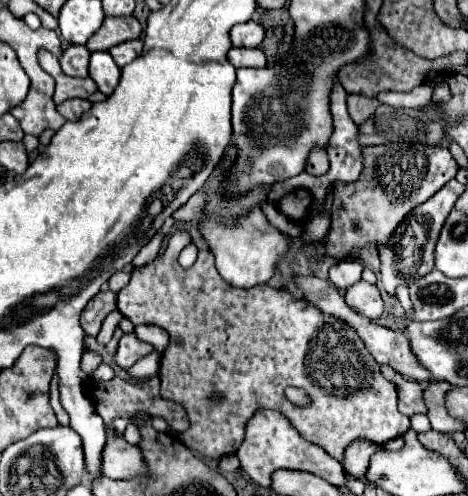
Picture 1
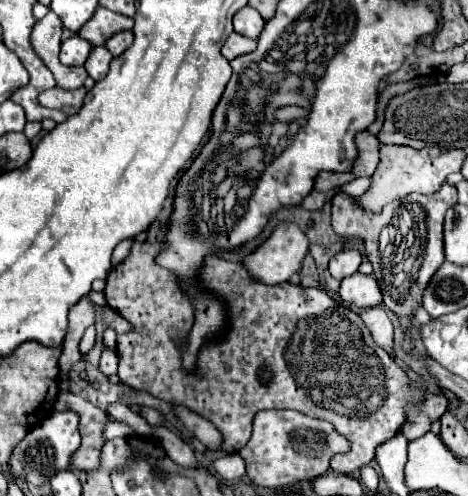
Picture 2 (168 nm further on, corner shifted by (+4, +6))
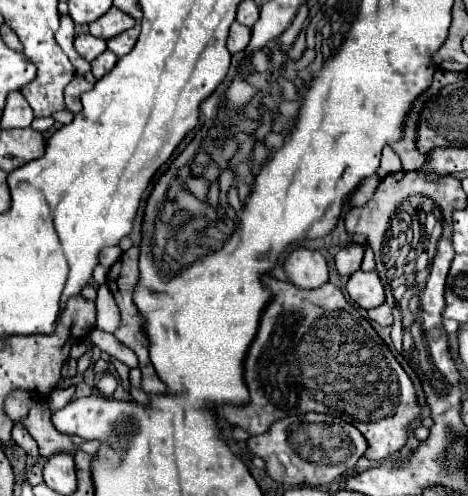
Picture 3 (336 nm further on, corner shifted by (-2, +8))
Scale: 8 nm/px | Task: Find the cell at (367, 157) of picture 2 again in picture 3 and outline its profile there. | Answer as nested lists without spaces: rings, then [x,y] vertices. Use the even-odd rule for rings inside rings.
[[[385,146],[383,148],[383,156],[381,156],[381,164],[379,164],[379,168],[377,168],[377,176],[379,178],[385,178],[385,176],[389,176],[389,174],[393,174],[393,172],[399,172],[401,170],[401,160],[399,160],[399,156],[389,148],[389,146]]]

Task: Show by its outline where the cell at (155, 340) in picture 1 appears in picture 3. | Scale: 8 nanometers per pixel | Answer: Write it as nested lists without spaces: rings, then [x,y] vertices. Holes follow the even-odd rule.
[[[107,284],[99,286],[95,306],[97,306],[97,324],[95,326],[103,332],[115,332],[121,324],[121,312],[119,312]]]

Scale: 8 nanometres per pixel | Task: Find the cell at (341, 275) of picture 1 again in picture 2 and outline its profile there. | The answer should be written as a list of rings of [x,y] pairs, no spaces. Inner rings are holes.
[[[341,250],[339,254],[335,254],[329,260],[329,272],[333,278],[343,280],[343,278],[351,276],[353,272],[357,272],[361,262],[363,262],[363,256],[359,250]]]

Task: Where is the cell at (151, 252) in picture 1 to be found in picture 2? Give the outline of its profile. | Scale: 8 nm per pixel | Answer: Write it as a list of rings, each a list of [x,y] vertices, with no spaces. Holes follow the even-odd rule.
[[[127,238],[121,241],[114,249],[112,253],[111,262],[113,266],[121,263],[128,255],[131,249],[131,246],[134,242],[134,238]]]

